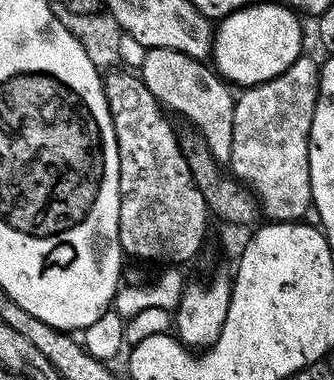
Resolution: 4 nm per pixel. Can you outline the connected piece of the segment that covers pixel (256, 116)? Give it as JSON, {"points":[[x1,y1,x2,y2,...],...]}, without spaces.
{"points":[[302,55,287,71,246,88,235,100,235,128,231,131,231,155,227,162,237,181,255,190,270,222,300,222,313,204,309,170,311,119,317,102,318,58]]}

